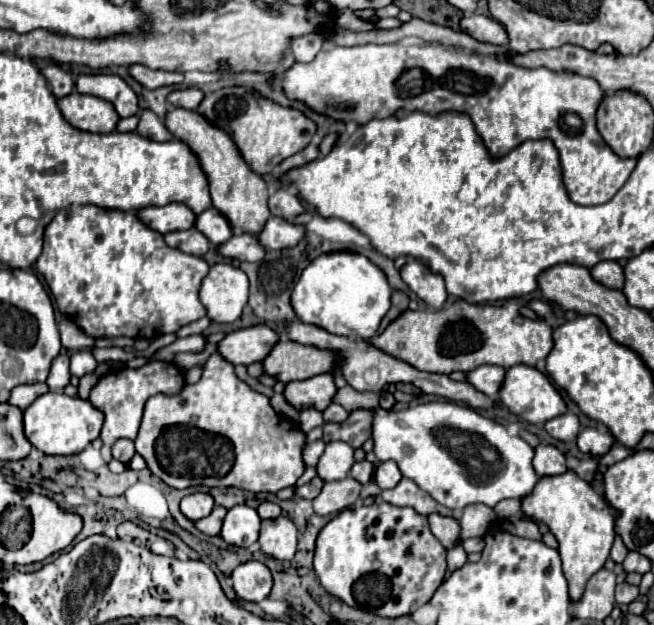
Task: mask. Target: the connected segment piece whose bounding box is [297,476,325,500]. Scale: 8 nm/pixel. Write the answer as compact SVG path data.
M315 476L309 484L303 484L301 488L297 488L297 494L301 496L301 498L307 498L307 500L313 500L319 492L321 492L321 488L323 488L323 480L319 478L319 476Z

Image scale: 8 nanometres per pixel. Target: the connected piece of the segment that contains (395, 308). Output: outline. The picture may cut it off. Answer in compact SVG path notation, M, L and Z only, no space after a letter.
M395 290L393 292L393 300L391 300L391 307L387 314L385 314L385 318L383 318L383 322L381 322L381 328L379 328L379 332L391 322L391 320L395 320L405 308L407 308L407 304L409 304L409 296L405 294L405 292L401 292L401 290Z

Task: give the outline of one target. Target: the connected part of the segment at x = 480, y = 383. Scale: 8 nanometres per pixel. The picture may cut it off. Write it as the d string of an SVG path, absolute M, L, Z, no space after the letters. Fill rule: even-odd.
M485 364L479 366L477 370L467 374L469 384L473 384L477 390L481 390L487 396L497 396L497 392L501 390L501 384L505 380L505 368L501 366L493 366L493 364Z

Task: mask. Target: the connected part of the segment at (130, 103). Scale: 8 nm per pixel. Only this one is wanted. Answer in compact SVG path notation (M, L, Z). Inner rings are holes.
M97 74L97 76L77 76L77 92L91 94L111 102L121 118L137 114L137 94L125 84L121 76L115 74Z

